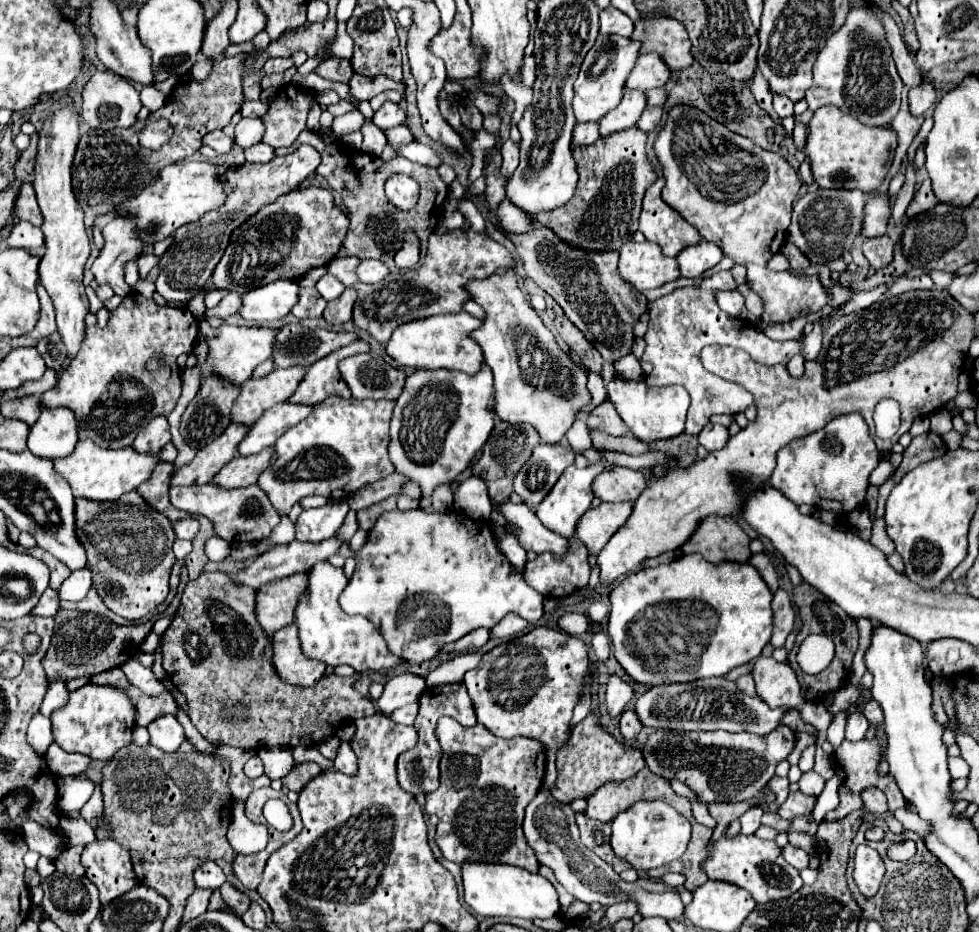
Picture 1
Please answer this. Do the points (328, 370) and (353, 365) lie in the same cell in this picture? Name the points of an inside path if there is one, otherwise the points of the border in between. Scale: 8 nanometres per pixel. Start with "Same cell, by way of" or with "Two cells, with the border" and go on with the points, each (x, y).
Two cells, with the border (352, 397), (350, 388), (348, 388), (338, 370), (338, 364), (348, 356), (370, 351)

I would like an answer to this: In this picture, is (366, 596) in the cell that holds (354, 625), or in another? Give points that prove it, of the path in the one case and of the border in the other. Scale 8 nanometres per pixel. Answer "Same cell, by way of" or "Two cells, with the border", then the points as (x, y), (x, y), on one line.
Two cells, with the border (349, 579), (348, 585), (338, 598), (342, 610), (346, 614), (360, 615), (370, 620), (384, 637), (389, 651), (393, 655), (399, 656), (402, 661)

